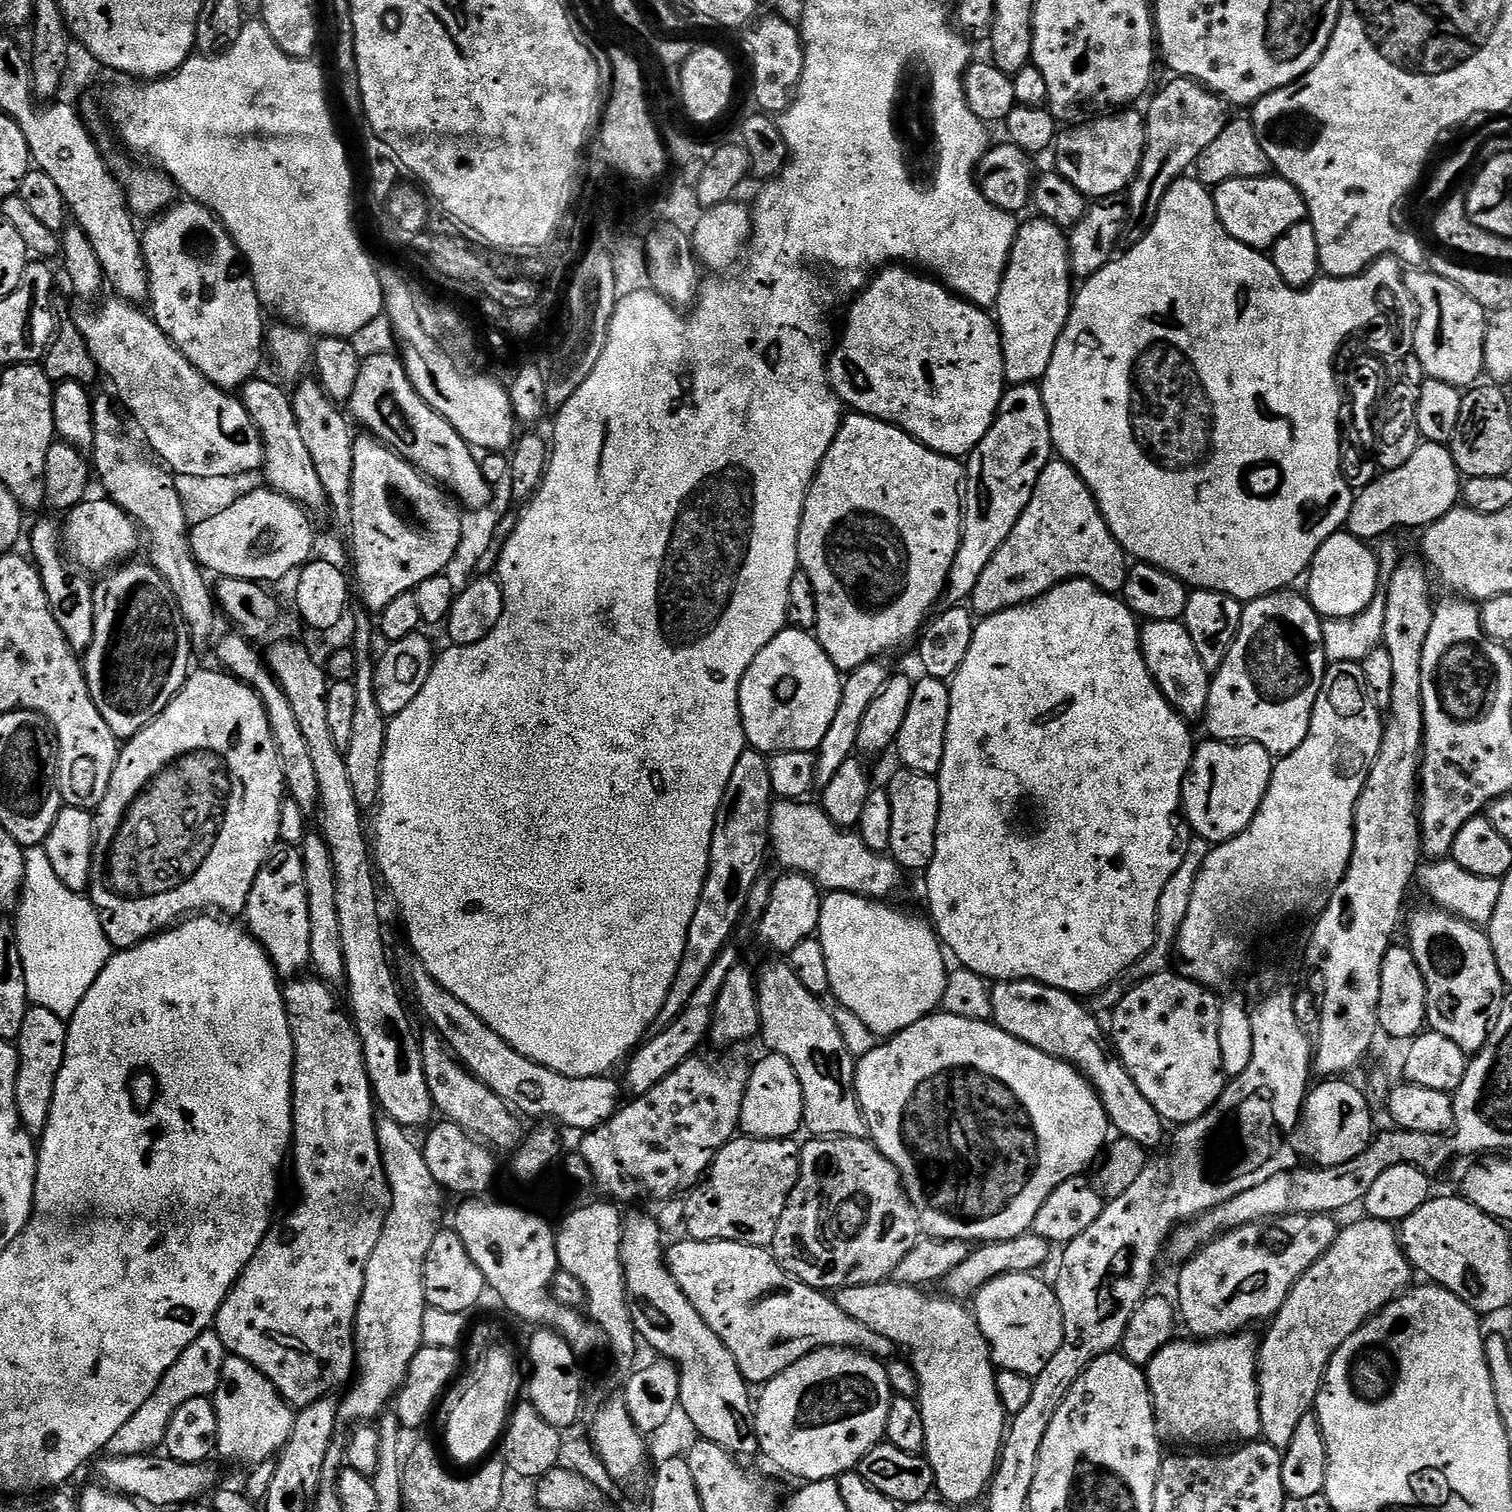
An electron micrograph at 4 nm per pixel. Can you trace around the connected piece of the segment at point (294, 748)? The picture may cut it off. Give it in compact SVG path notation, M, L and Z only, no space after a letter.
M239 634L228 636L216 648L216 656L221 660L223 667L238 680L249 684L260 696L264 709L270 722L270 730L274 734L274 742L278 746L278 754L282 762L282 774L287 795L304 813L312 814L317 811L320 795L318 794L318 778L314 774L314 762L310 758L310 750L306 747L306 738L302 735L302 726L298 726L298 718L294 715L294 706L290 706L290 698L282 690L282 686L276 681L272 671L268 669L265 657L255 652L249 641Z

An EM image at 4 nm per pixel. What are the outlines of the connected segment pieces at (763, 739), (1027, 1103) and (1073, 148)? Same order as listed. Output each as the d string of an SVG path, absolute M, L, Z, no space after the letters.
M785 627L772 641L750 662L740 687L740 717L744 727L745 741L755 751L765 754L778 752L816 752L822 738L826 738L826 730L830 730L830 722L834 722L834 714L838 714L838 702L842 698L842 673L830 662L826 650L811 631Z
M943 1010L925 1020L914 1022L914 1026L902 1030L887 1042L877 1043L870 1054L859 1057L855 1089L868 1127L868 1136L876 1149L898 1170L906 1194L920 1215L921 1229L934 1240L993 1242L1013 1240L1024 1235L1031 1229L1034 1218L1038 1218L1043 1203L1067 1180L1083 1177L1083 1172L1101 1159L1110 1140L1108 1115L1102 1106L1100 1095L1073 1064L1067 1064L1065 1060L1059 1060L1050 1054L1042 1054L1042 1050L1034 1050L1034 1046L1006 1034L987 1020L958 1018Z
M1116 110L1101 115L1101 120L1080 124L1069 132L1061 131L1054 145L1055 171L1074 182L1089 198L1112 198L1123 193L1136 177L1146 146L1145 113L1132 111L1136 110Z

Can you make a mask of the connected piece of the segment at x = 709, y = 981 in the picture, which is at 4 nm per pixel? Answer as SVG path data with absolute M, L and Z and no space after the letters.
M735 946L726 947L720 951L714 966L710 966L710 970L706 970L706 978L702 978L702 986L698 986L698 990L694 990L694 995L690 998L686 1010L682 1010L682 1014L677 1020L668 1026L663 1034L658 1034L658 1038L648 1040L647 1043L637 1047L631 1053L630 1059L627 1061L627 1064L629 1063L628 1073L625 1074L624 1080L622 1079L623 1091L629 1097L645 1096L650 1090L654 1090L654 1086L658 1086L658 1082L662 1082L662 1078L669 1076L675 1068L682 1066L682 1062L691 1060L701 1051L700 1043L709 1039L712 1030L712 1011L718 1002L722 982L726 982L730 970L736 968L741 959L739 956L740 952Z

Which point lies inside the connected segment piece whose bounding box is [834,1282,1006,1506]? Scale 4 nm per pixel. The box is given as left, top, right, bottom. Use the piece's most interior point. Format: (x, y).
(965, 1421)

